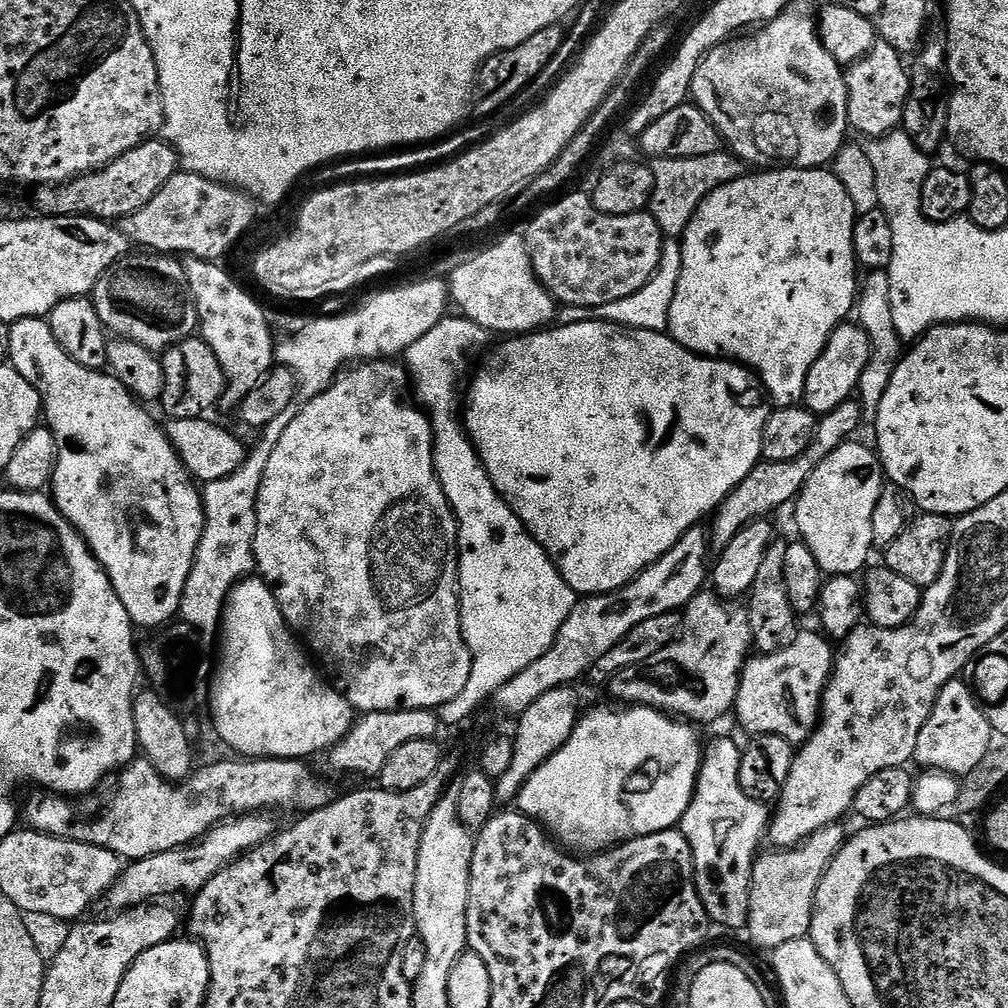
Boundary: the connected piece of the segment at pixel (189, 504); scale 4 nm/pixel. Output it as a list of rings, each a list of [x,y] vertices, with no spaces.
[[[47,319],[17,320],[11,330],[10,363],[38,390],[47,427],[58,442],[58,462],[50,485],[56,508],[79,530],[94,558],[104,567],[133,625],[137,629],[162,627],[180,611],[186,578],[190,578],[198,542],[204,536],[201,489],[185,470],[165,425],[159,424],[116,376],[78,366],[58,346]]]

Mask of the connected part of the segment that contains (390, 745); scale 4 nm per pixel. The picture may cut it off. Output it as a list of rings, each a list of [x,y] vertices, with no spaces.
[[[398,710],[397,712],[365,712],[353,723],[352,728],[327,753],[328,768],[340,776],[372,776],[379,777],[386,766],[387,759],[406,742],[419,739],[435,741],[436,731],[441,731],[440,717],[435,711]]]

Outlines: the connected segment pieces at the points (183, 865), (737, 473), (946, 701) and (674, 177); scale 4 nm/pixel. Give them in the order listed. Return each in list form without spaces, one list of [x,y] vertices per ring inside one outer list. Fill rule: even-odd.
[[[271,811],[250,812],[237,815],[231,820],[225,820],[217,828],[211,828],[201,840],[194,844],[184,844],[181,848],[155,852],[141,860],[133,860],[121,871],[120,879],[114,882],[114,886],[108,892],[106,903],[109,909],[123,910],[133,908],[139,904],[151,904],[161,898],[172,898],[179,892],[195,894],[201,892],[226,866],[230,866],[239,856],[243,856],[259,844],[271,840],[278,831],[278,825]]]
[[[579,320],[576,324],[561,324],[561,328],[552,326],[531,334],[520,334],[505,339],[501,348],[493,347],[487,353],[489,356],[484,369],[471,377],[462,423],[500,497],[508,503],[510,510],[514,510],[514,514],[518,514],[538,546],[546,550],[564,581],[576,591],[577,597],[583,598],[606,594],[626,586],[638,573],[646,570],[646,566],[658,562],[658,558],[667,554],[680,541],[682,534],[697,527],[704,515],[707,517],[715,513],[720,503],[750,474],[750,470],[761,463],[762,434],[770,415],[770,404],[757,373],[723,358],[697,356],[672,339],[667,332],[621,328],[619,324],[608,324],[604,320]]]
[[[960,678],[946,682],[934,702],[930,718],[926,718],[926,726],[922,726],[922,734],[918,734],[915,763],[920,763],[919,767],[924,770],[963,778],[976,769],[978,762],[982,762],[993,747],[992,727],[971,687]]]
[[[721,150],[702,158],[655,159],[652,164],[654,190],[648,211],[665,237],[678,238],[684,233],[690,218],[697,212],[697,206],[720,185],[728,184],[747,173],[748,165],[731,152]]]

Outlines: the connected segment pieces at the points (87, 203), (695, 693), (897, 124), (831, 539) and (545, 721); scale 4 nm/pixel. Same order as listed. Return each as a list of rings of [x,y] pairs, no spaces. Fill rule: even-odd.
[[[163,138],[145,140],[134,150],[122,154],[98,172],[76,176],[65,184],[40,186],[35,189],[36,204],[46,216],[93,216],[95,220],[119,222],[124,217],[142,210],[180,168],[180,158],[172,145]]]
[[[705,590],[682,609],[682,627],[676,640],[646,662],[619,672],[606,685],[606,692],[624,706],[654,708],[685,722],[712,724],[735,709],[740,672],[753,648],[747,607]]]
[[[877,39],[874,50],[866,54],[866,58],[855,60],[847,65],[844,81],[846,82],[846,110],[848,111],[848,127],[860,138],[885,136],[897,131],[904,123],[906,98],[910,94],[909,65],[904,64],[905,57],[894,46],[882,39]]]
[[[846,442],[842,446],[838,446],[838,450],[834,450],[834,454],[830,454],[824,461],[814,470],[814,474],[810,474],[810,478],[806,482],[806,486],[801,490],[800,495],[794,501],[794,509],[796,508],[796,528],[799,539],[804,541],[806,546],[810,546],[810,554],[814,554],[814,558],[818,558],[818,566],[829,577],[833,576],[856,576],[865,571],[866,565],[869,563],[868,555],[874,552],[872,539],[874,538],[874,506],[878,506],[878,498],[882,494],[886,483],[884,475],[884,466],[880,463],[880,457],[871,447],[868,448],[864,444],[852,444],[856,442]]]
[[[572,686],[550,690],[542,694],[542,698],[538,698],[538,702],[534,702],[526,711],[519,713],[520,725],[516,732],[514,731],[514,762],[510,762],[510,770],[506,770],[506,774],[502,774],[502,778],[495,781],[497,801],[515,801],[530,774],[538,770],[542,762],[549,760],[568,741],[570,734],[576,729],[576,721],[582,715],[580,696],[576,690]]]

